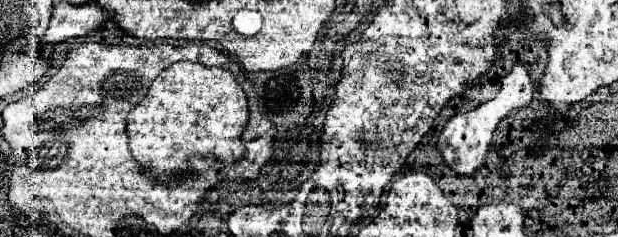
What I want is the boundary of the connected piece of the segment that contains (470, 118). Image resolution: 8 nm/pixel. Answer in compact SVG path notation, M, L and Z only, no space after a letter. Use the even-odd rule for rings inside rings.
M517 60L511 68L511 72L501 78L500 90L489 102L483 102L471 112L463 112L463 114L453 114L451 118L447 118L441 134L439 134L439 140L437 140L437 150L439 154L443 156L443 160L447 164L451 164L451 168L455 168L457 174L461 176L473 176L487 160L487 154L489 154L489 148L491 148L491 138L493 138L493 132L497 130L499 122L513 110L519 110L519 108L525 108L527 104L531 104L533 100L533 78L531 74L527 72L525 68L527 64Z

